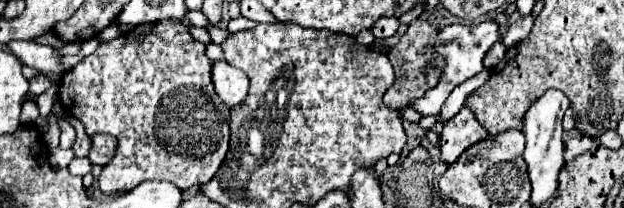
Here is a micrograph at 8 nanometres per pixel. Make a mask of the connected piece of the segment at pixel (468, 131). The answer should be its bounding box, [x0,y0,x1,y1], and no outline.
[440,106,488,164]

